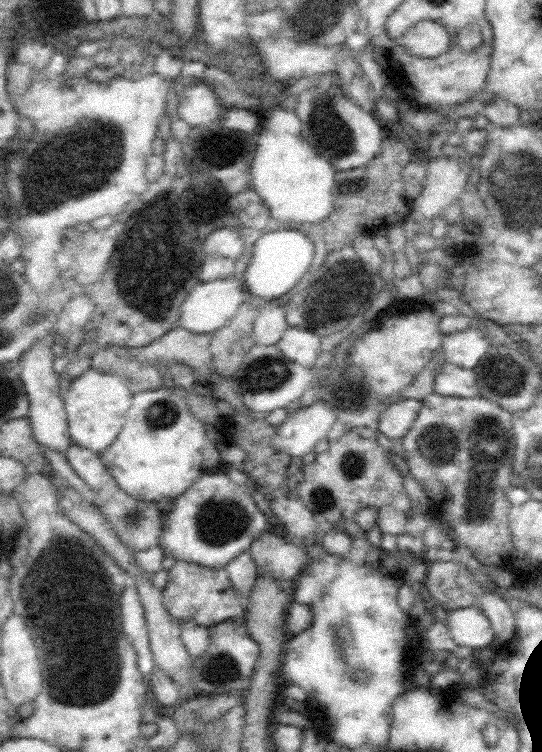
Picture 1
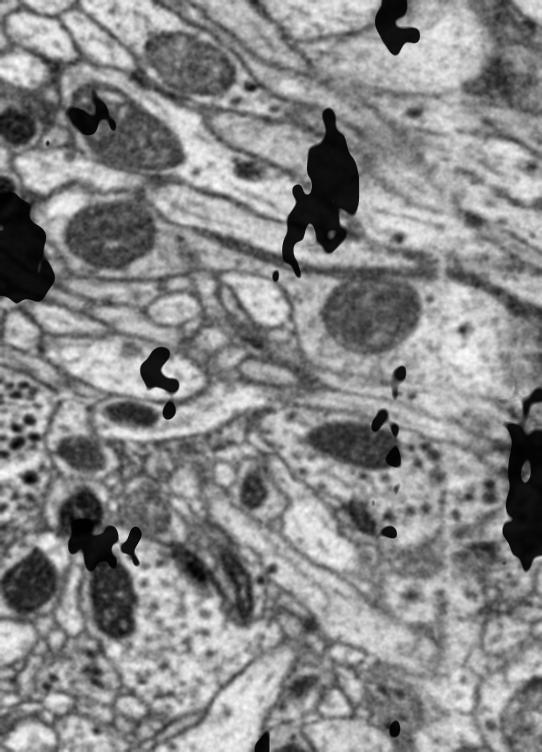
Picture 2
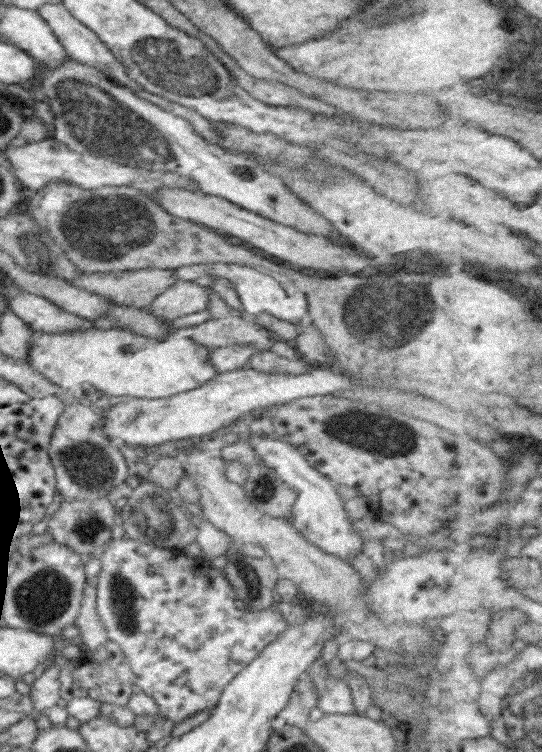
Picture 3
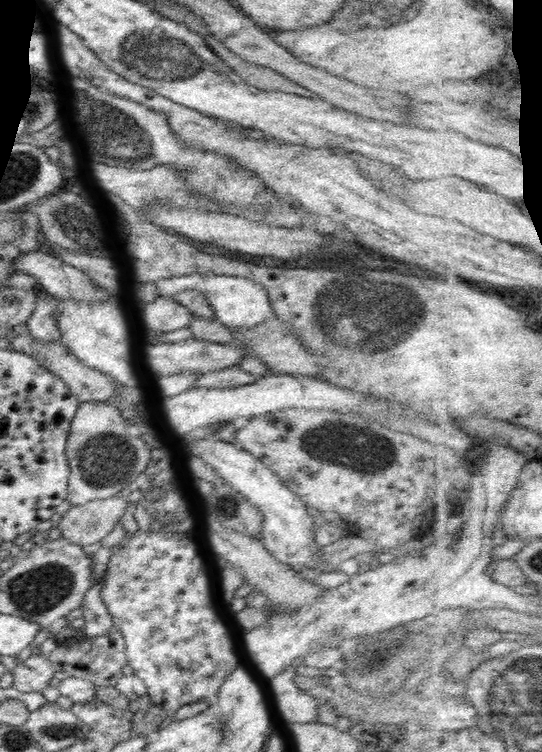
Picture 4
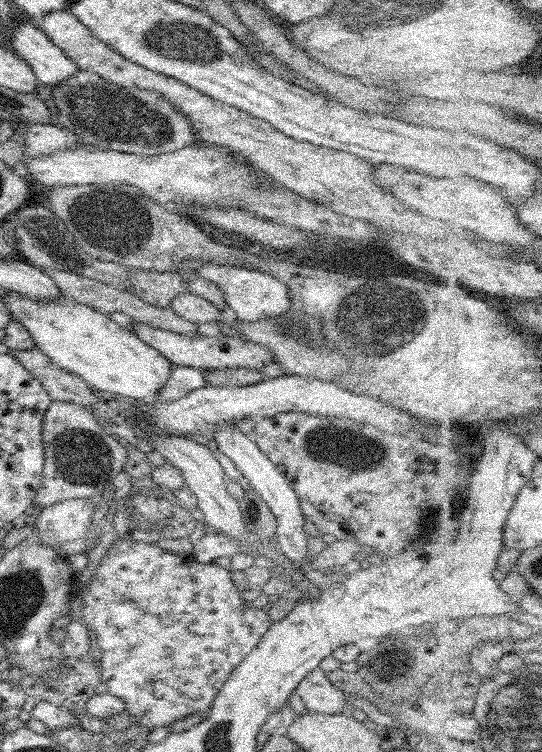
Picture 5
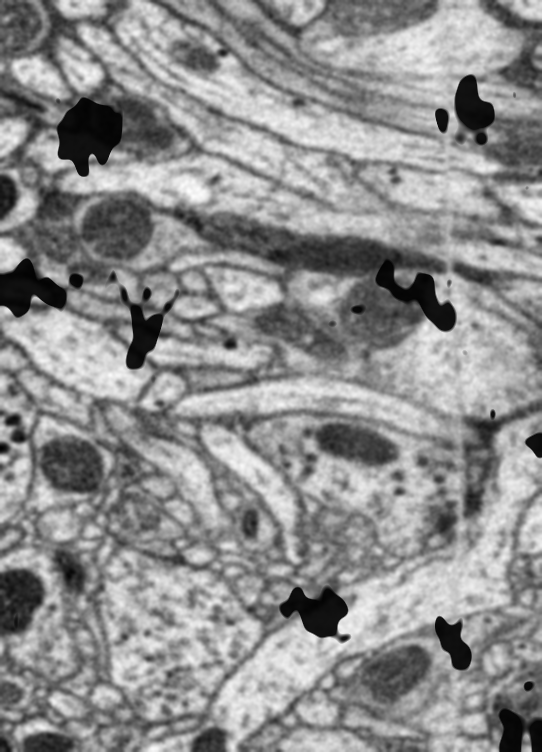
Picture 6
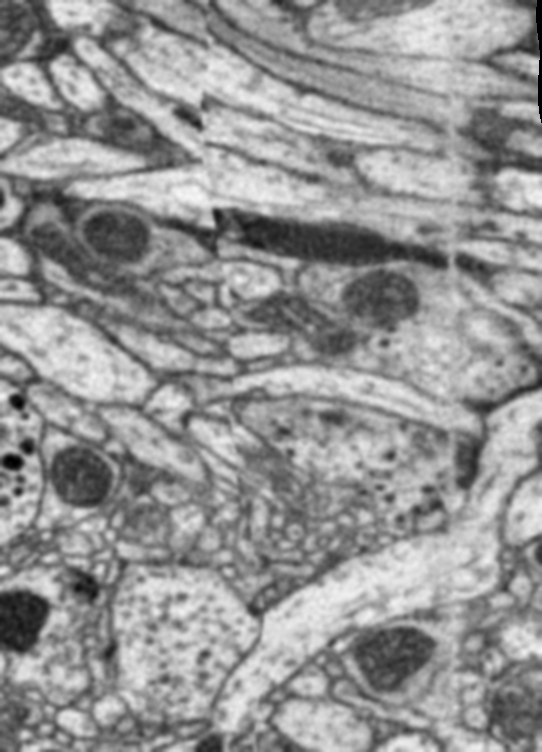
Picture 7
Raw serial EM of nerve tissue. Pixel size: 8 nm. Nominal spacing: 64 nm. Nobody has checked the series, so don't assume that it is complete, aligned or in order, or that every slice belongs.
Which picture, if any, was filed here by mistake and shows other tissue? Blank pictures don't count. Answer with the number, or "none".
1

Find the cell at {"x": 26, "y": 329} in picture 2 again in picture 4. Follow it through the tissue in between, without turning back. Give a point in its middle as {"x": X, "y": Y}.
{"x": 43, "y": 326}

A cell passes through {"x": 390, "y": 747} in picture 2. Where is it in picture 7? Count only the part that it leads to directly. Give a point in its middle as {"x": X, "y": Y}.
{"x": 328, "y": 728}

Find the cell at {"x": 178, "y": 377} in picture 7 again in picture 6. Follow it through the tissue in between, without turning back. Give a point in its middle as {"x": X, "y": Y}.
{"x": 198, "y": 378}

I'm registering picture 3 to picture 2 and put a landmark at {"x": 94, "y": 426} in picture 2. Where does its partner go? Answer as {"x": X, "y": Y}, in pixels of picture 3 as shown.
{"x": 99, "y": 433}

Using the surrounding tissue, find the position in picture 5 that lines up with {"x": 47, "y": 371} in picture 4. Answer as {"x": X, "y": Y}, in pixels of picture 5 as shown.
{"x": 25, "y": 368}

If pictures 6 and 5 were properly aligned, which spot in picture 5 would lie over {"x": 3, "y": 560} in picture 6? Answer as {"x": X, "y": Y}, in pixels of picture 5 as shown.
{"x": 4, "y": 563}

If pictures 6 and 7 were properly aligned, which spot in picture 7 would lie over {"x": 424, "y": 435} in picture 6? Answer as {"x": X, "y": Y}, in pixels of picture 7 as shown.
{"x": 417, "y": 418}

